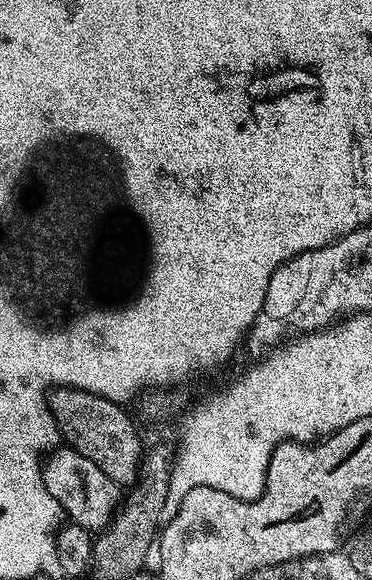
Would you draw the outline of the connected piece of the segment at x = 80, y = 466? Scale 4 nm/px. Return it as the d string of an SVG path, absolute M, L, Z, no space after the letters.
M60 446L43 461L42 471L46 490L60 503L63 515L71 523L89 530L108 527L109 520L116 515L122 503L122 488L106 474L102 474L102 470L94 466L90 458L71 446Z

